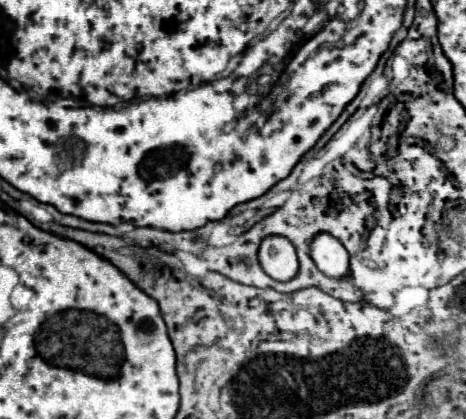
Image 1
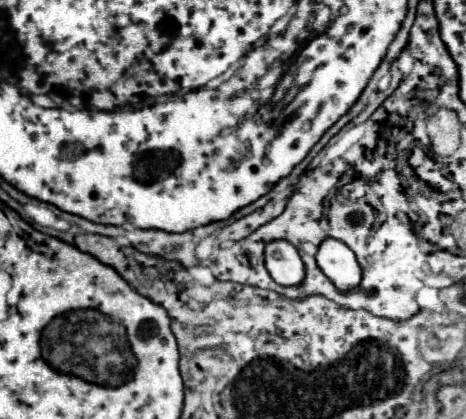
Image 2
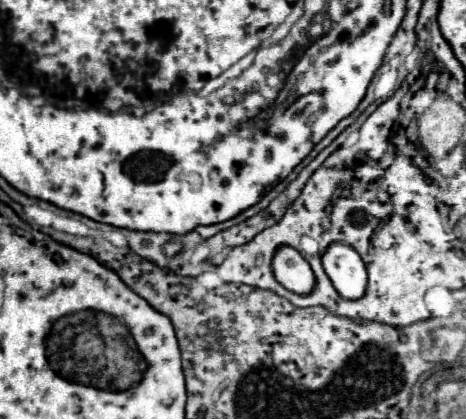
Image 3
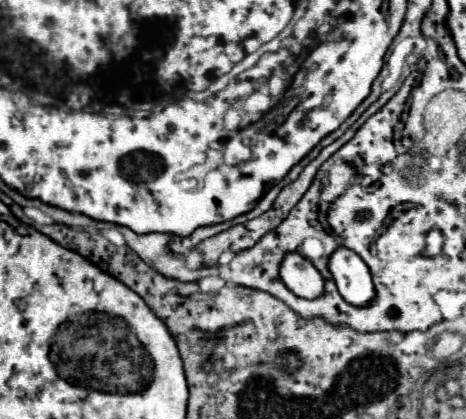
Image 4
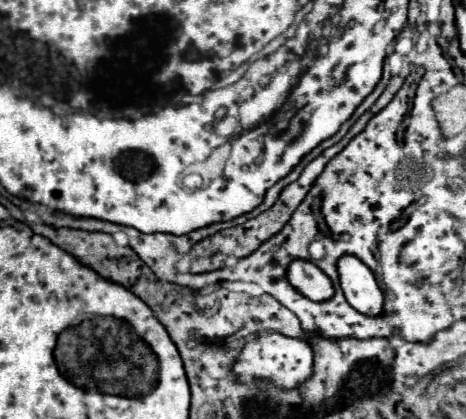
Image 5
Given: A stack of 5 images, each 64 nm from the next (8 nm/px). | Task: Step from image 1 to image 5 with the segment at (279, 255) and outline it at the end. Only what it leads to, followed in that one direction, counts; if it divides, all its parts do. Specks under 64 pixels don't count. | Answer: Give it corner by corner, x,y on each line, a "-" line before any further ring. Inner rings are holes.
294,260
288,268
288,280
298,292
314,302
324,302
334,296
332,280
314,262

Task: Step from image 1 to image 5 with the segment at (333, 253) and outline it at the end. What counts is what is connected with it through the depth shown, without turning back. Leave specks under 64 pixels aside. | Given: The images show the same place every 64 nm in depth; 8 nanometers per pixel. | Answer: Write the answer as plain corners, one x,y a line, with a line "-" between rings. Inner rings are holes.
342,256
338,260
338,274
350,306
368,316
382,314
384,294
364,262
360,262
356,256

